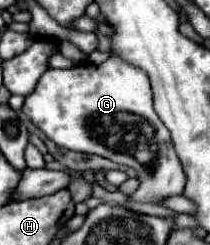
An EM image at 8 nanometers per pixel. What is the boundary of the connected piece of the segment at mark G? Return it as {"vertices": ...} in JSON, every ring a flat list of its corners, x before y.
{"vertices":[[110,55,110,59,98,67,76,65,72,69,48,69,38,81,34,93,26,97,22,113,58,147,80,151,80,153,90,153,90,155,100,155,114,163,134,167,140,179,140,187,132,195,134,201,160,203,164,197,180,195,184,189,182,163,178,161,178,155,174,155,174,147,172,147,166,125,160,121,160,117,156,115,152,107,150,79,136,65,122,61,122,57]]}

